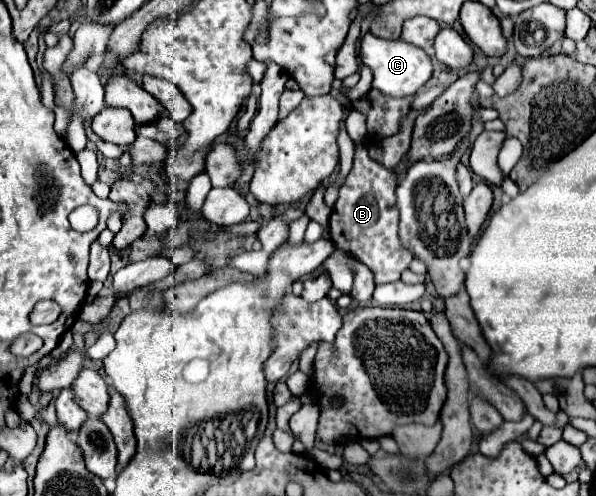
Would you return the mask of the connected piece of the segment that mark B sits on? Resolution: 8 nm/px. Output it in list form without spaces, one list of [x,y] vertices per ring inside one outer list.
[[[356,143],[352,171],[340,187],[340,197],[330,215],[330,237],[338,249],[350,253],[354,259],[364,263],[374,273],[376,285],[398,281],[400,273],[414,259],[412,253],[408,253],[408,249],[400,245],[396,187],[396,171],[386,169],[384,165],[374,161],[368,155],[364,143]]]

